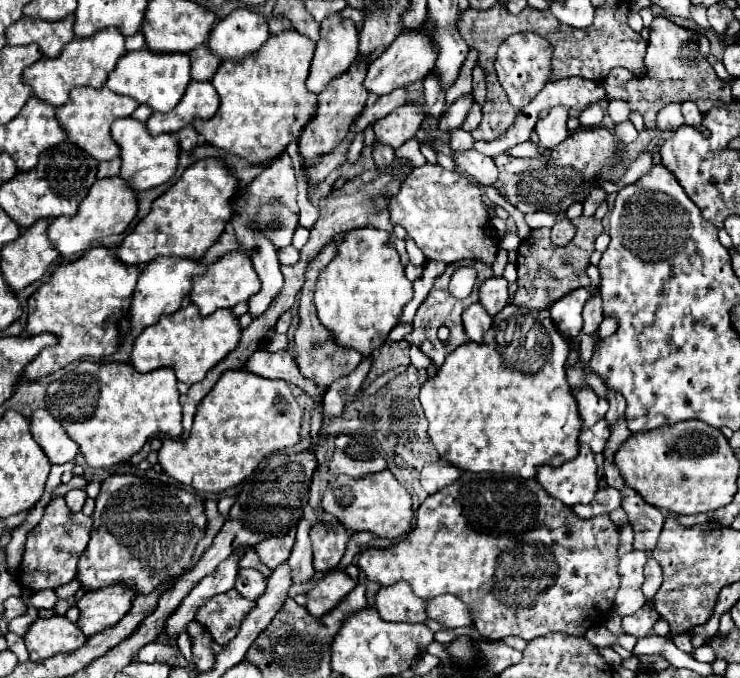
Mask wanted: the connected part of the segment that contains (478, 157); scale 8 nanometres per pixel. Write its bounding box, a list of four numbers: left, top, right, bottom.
[453,150,499,186]

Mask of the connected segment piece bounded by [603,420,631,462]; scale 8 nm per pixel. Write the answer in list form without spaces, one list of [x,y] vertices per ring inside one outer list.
[[[621,420],[615,428],[613,428],[613,434],[611,434],[608,439],[603,454],[611,462],[614,462],[614,453],[619,449],[619,446],[629,438],[629,430],[627,430],[627,426],[625,426],[625,420]]]

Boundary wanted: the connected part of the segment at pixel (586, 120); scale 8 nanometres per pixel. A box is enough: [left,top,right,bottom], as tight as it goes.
[578,105,604,127]

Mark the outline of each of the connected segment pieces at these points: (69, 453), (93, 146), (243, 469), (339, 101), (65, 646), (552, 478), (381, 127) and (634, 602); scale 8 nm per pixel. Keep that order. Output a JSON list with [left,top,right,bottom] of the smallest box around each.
[[31,410,79,465],[55,86,139,162],[159,370,303,494],[299,64,367,168],[25,616,85,662],[535,446,597,506],[373,104,425,148],[613,550,647,616]]

